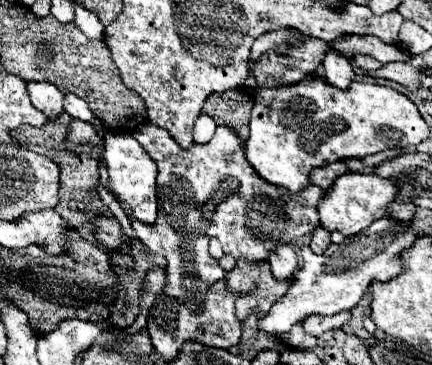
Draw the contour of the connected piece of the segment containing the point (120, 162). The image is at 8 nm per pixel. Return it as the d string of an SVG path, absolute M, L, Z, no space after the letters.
M105 132L104 161L108 167L108 185L110 191L128 205L130 215L134 215L142 223L154 223L158 213L156 201L156 163L150 159L146 149L134 139L131 133Z

